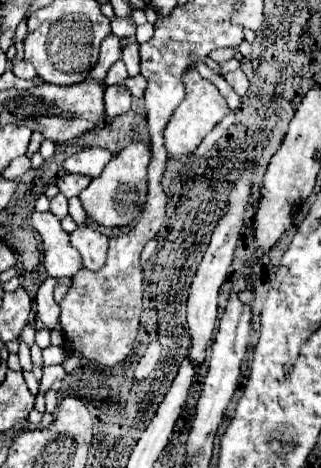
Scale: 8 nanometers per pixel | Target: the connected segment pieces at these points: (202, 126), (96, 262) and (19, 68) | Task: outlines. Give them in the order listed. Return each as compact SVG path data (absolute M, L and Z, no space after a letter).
M189 68L185 72L183 84L185 84L185 98L181 106L171 114L171 120L165 128L165 148L169 152L169 158L175 158L175 160L181 156L193 154L201 144L201 140L223 120L223 116L229 114L229 106L225 104L225 98L217 90L217 86L201 78L195 68Z
M85 225L70 234L70 242L73 248L77 248L85 268L97 271L104 266L109 242L107 236Z
M25 60L17 62L17 64L13 66L13 72L15 72L19 78L23 78L23 80L33 80L33 78L37 76L33 64L29 64L29 62L25 62Z

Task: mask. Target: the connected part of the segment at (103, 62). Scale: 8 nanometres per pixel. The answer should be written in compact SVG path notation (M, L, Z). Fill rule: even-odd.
M109 34L103 42L101 42L101 54L99 54L99 60L95 64L95 68L91 70L89 78L95 78L95 80L105 80L105 74L107 70L121 58L121 40L115 38L113 34Z

